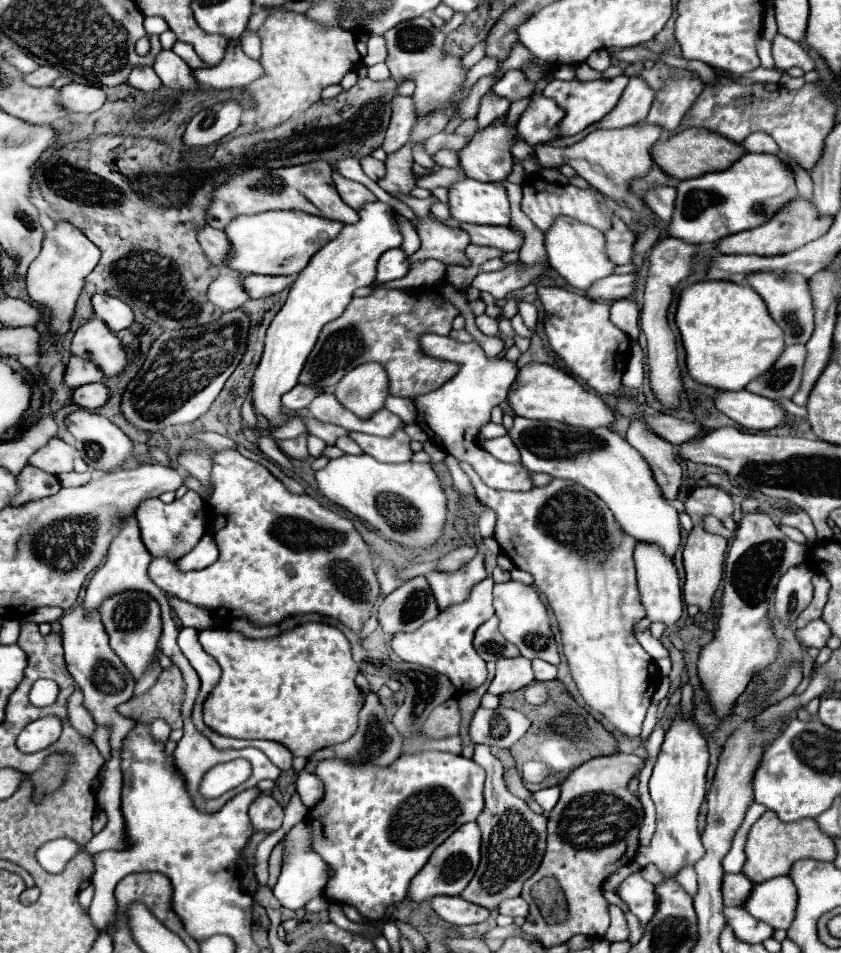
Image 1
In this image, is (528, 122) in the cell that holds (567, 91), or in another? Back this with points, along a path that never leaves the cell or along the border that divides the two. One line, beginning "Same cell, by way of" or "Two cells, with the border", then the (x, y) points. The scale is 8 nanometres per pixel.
Two cells, with the border (543, 93), (545, 96), (555, 100), (559, 108), (562, 108), (564, 112), (563, 119), (558, 125), (558, 136), (556, 138)

